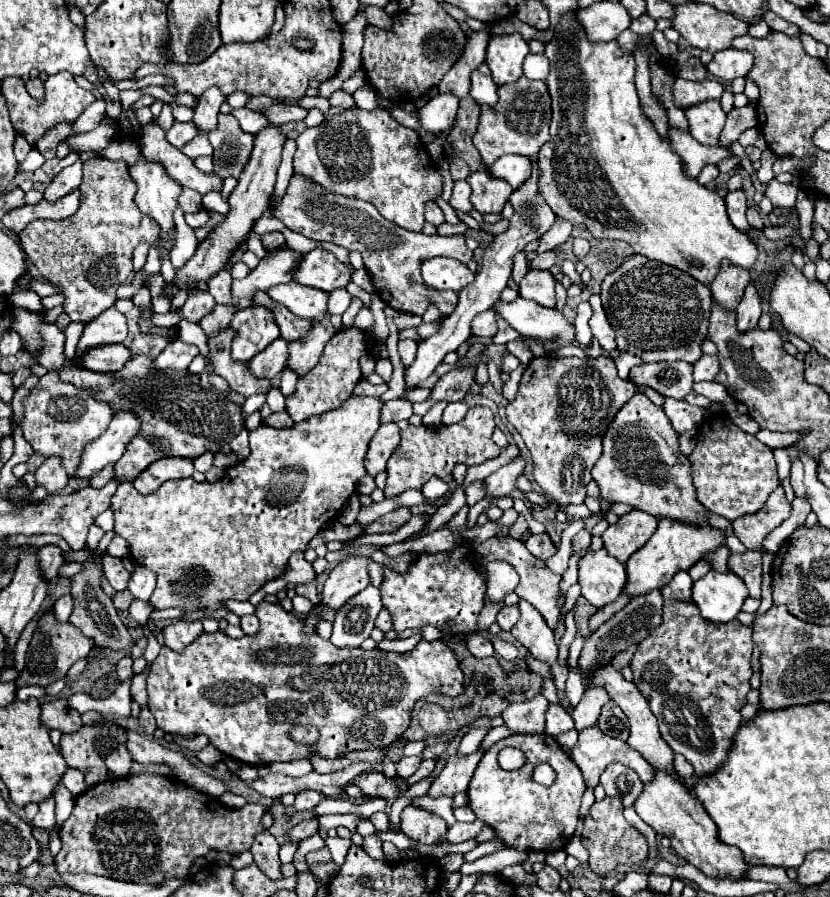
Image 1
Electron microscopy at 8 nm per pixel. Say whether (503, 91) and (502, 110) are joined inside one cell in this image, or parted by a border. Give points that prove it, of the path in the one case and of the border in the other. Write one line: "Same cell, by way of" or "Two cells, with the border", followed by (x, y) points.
Same cell, by way of (508, 101)

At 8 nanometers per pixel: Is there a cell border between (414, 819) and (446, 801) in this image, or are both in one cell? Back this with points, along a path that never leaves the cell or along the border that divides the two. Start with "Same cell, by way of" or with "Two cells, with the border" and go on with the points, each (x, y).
Two cells, with the border (411, 805), (437, 814), (449, 825)

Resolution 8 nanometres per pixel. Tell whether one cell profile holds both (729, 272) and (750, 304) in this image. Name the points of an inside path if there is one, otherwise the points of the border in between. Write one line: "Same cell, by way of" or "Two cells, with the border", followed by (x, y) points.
Two cells, with the border (735, 310), (736, 306), (738, 306), (740, 300), (742, 299), (742, 296), (744, 295), (745, 285), (748, 285), (748, 282), (752, 281)

